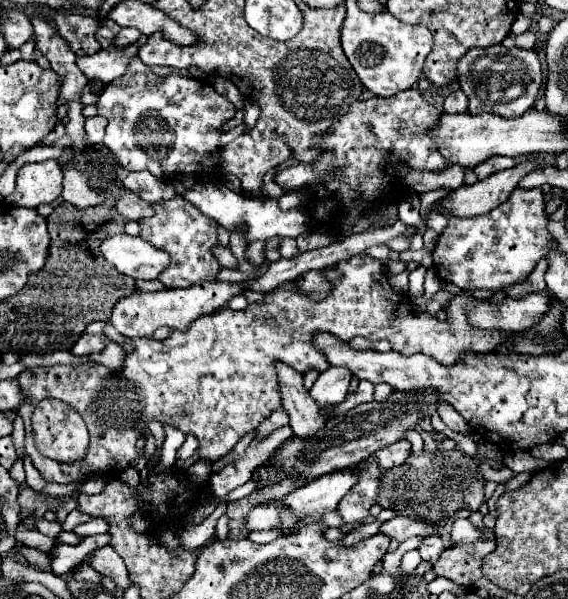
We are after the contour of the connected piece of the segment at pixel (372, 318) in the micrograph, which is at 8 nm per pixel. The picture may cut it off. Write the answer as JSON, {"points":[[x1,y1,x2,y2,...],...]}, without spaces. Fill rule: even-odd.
{"points":[[354,255,354,257,346,259,346,261,340,261,338,265,334,265,334,267,328,269,328,277,330,277,330,281,334,283,334,289,332,289,332,293,330,293,324,301,320,301,320,303,314,303,314,301,310,301,308,297,298,295,298,293,296,293,296,287,288,281,288,283,280,285,278,289,274,289,274,291,270,291,270,293,266,295,266,305,248,305,244,311,222,309,220,313,214,313,214,315,210,315,210,317,200,317,200,319,196,319,196,321,192,323,190,331,184,331,184,333,182,333,182,331,170,333,170,337,168,337,166,341,156,341,156,339,152,339,152,337,136,337,136,339,128,339,128,343,124,345,124,349,128,351,124,369,120,369,120,371,116,371,116,373,110,373,106,367,96,365,96,363,84,363,84,365,54,365,54,367,48,367,48,371,40,371,40,373,24,371,22,375,16,377,16,381,22,385,24,393,30,397,30,399,20,407,20,411,18,411,18,413,22,413,24,423,28,423,26,427,30,427,30,415,32,415,32,411,34,411,34,405,40,403,40,401,46,399,46,397,54,397,54,399,60,399,60,401,68,403,70,407,74,407,74,409,82,415,82,419,86,421,88,431,90,431,90,447,88,447,88,455,86,455,86,459,84,459,82,463,78,461,74,463,60,463,60,461,44,459,44,455,38,453,36,449,26,449,30,461,32,461,34,467,40,471,40,475,44,477,46,483,62,483,62,485,66,485,67,483,78,483,78,481,83,479,89,471,94,471,94,469,102,469,102,471,104,471,104,469,118,469,118,471,124,471,124,469,130,465,130,461,134,461,134,459,140,457,138,451,136,451,136,441,138,441,138,437,140,437,138,429,144,429,144,425,148,425,148,423,154,421,154,419,160,421,160,423,176,425,176,427,178,427,180,431,184,431,184,433,190,433,190,431,196,433,198,443,200,443,200,449,198,449,200,457,202,457,202,459,220,459,220,457,224,457,226,453,230,453,230,451,234,449,234,445,244,437,246,431,256,429,264,419,268,419,268,417,272,415,274,409,280,407,278,373,276,373,276,369,274,369,274,363,276,363,276,361,282,361,282,363,290,365,290,367,296,369,298,373,306,373,306,371,310,371,310,369,316,369,316,371,322,373,322,371,328,369,328,361,326,361,324,353,320,353,320,349,316,349,316,347,312,345,316,333,332,333,334,337,338,337,338,339,344,341,344,343,348,343,348,341,354,339,354,337,366,337,368,341,390,341,392,351,398,351,398,353,404,353,404,355,422,353,422,355,434,357,436,361,440,361,440,363,444,363,444,365,452,365,452,363,456,363,456,361,458,361,464,353,468,353,468,351,474,351,474,353,488,353,488,351,496,349,496,345,498,345,500,339,502,339,502,333,520,333,520,331,524,331,524,329,532,329,532,325,536,325,536,321,540,321,540,317,544,317,544,313,548,313,548,305,552,305,552,293,548,293,548,291,528,293,528,295,520,297,520,299,514,299,514,297,508,297,508,295,504,297,504,293,498,291,498,293,494,293,494,301,500,301,500,303,478,301,476,305,474,305,474,299,472,299,472,297,468,297,466,293,458,293,458,295,452,299,452,303,448,305,448,311,446,311,448,317,446,317,446,321,439,321,436,317,432,317,428,312,416,313,416,311,412,311,412,307,410,307,410,297,408,297,408,295,400,295,400,293,396,293,396,291,390,287,390,283,388,283,388,273,386,273,382,261,378,261,378,259,370,257,370,255],[468,305,474,305,472,309,468,309,468,321,472,321,472,325,476,325,476,329,470,327,468,321,466,321,466,307,468,307]]}

